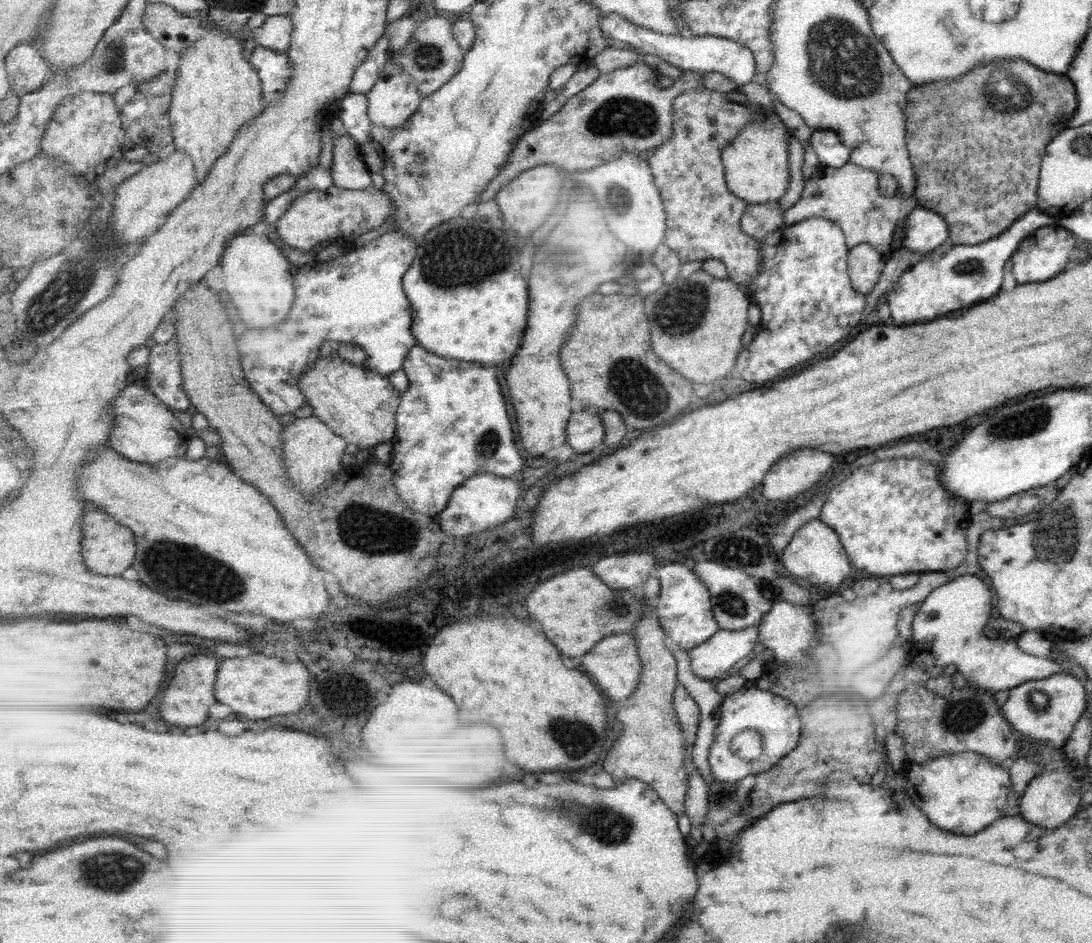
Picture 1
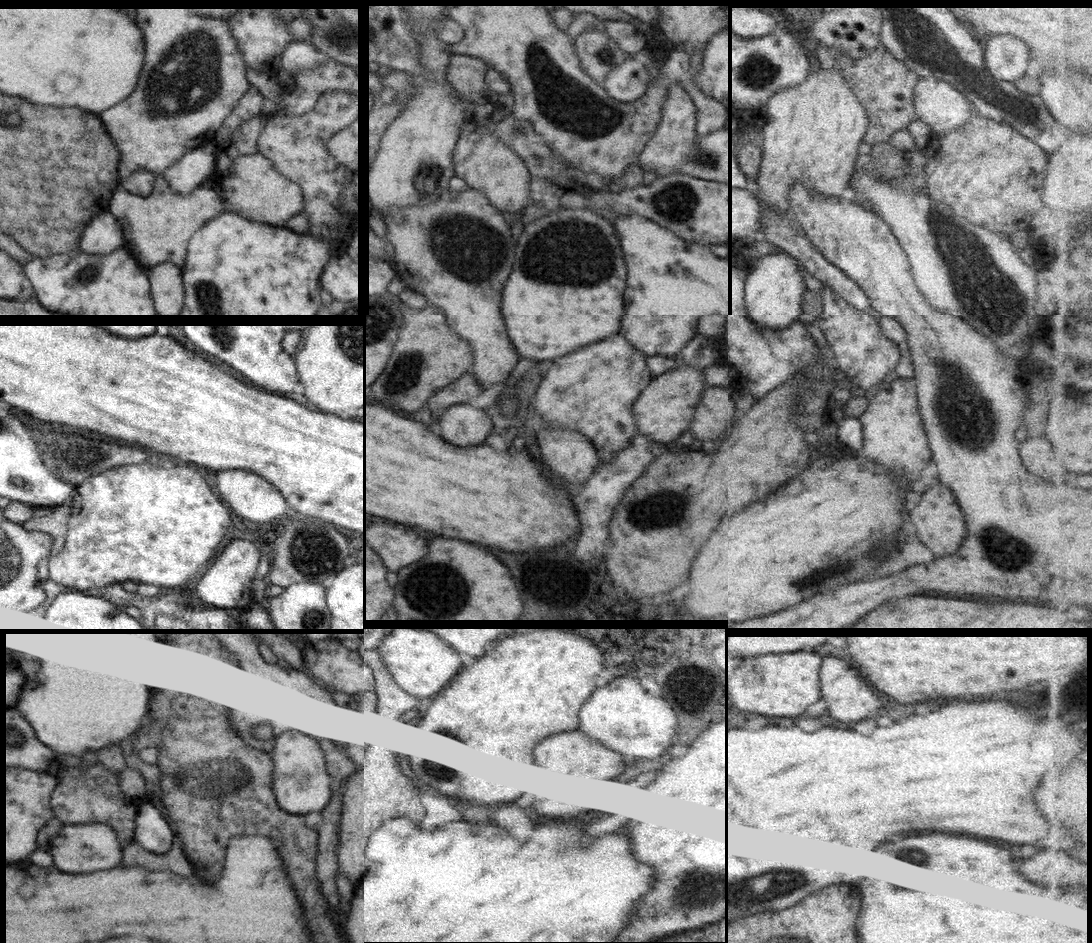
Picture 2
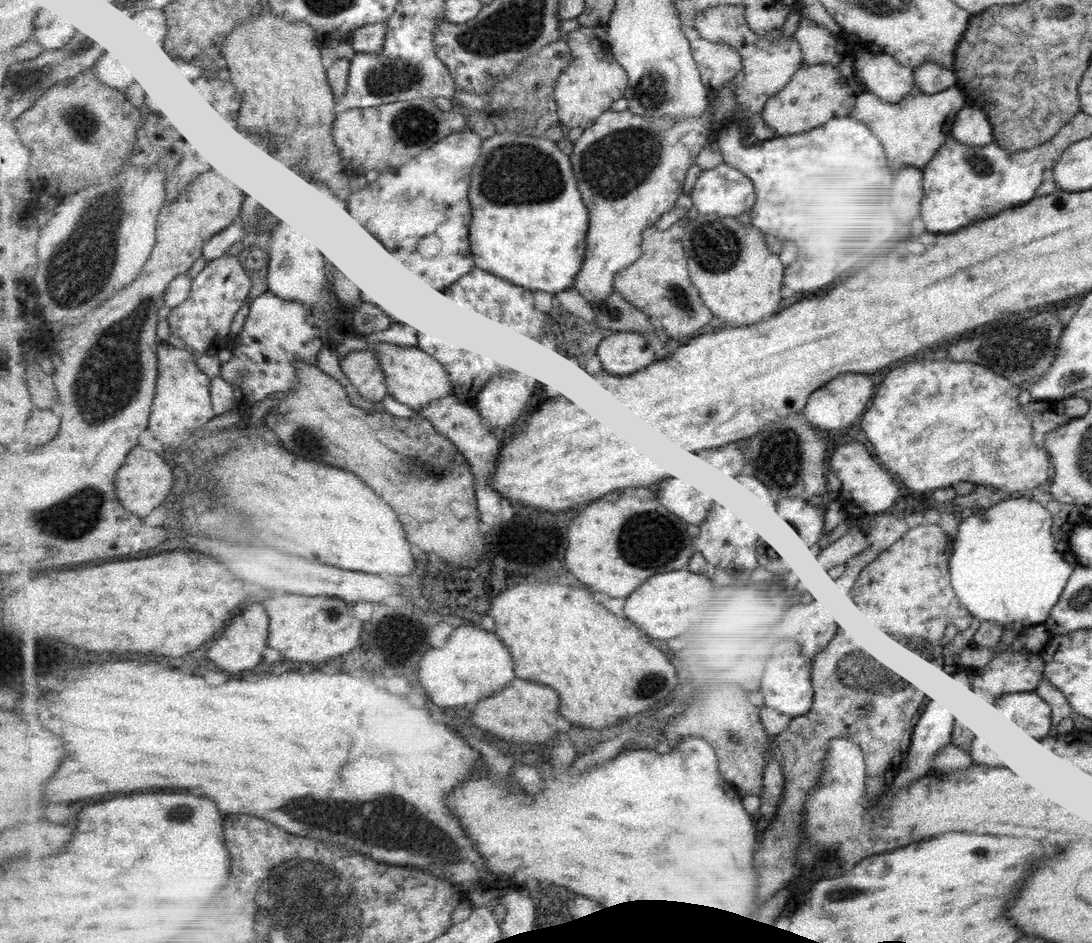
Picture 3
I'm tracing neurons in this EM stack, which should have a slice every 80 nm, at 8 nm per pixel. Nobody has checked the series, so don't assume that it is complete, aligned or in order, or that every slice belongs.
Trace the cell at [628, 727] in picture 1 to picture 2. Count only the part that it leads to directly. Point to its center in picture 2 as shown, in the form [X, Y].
[373, 790]

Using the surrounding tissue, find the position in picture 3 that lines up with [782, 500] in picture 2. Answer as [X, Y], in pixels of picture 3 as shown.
[296, 456]

